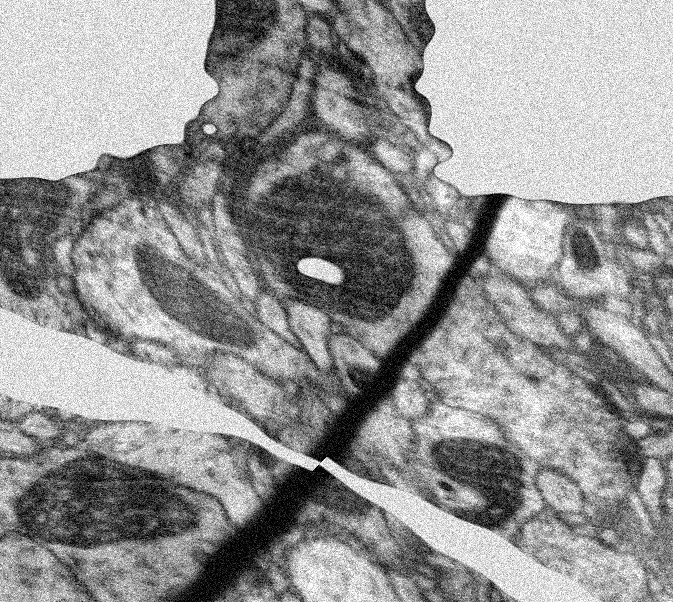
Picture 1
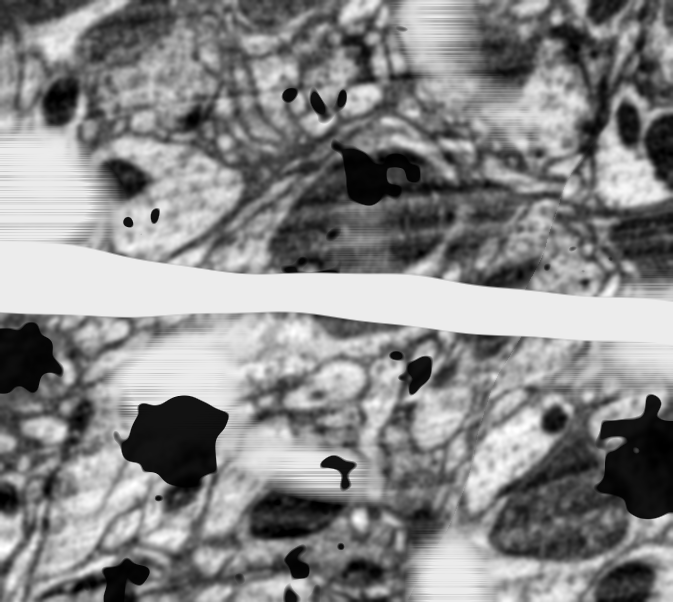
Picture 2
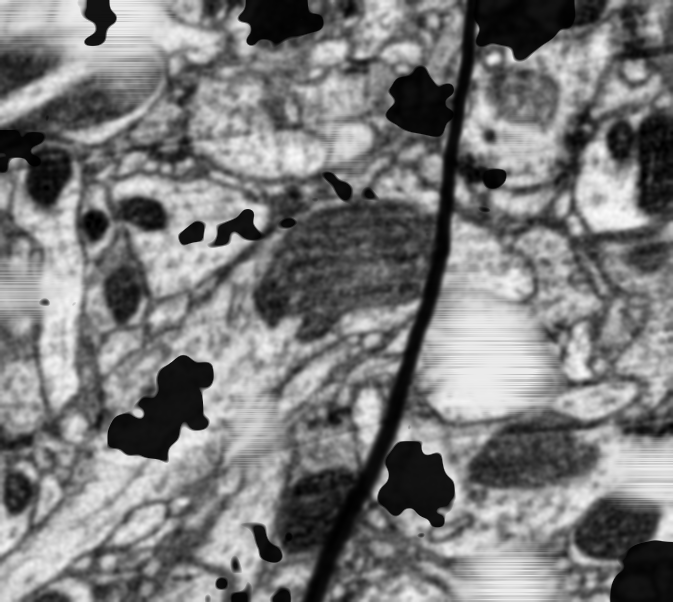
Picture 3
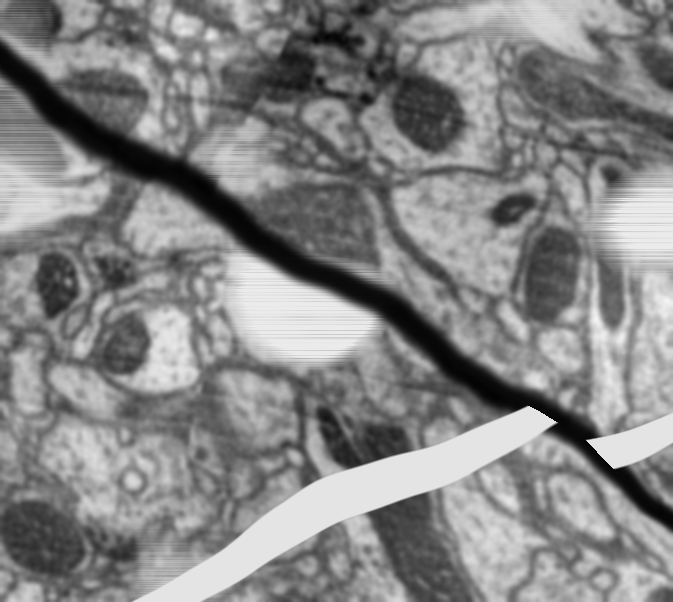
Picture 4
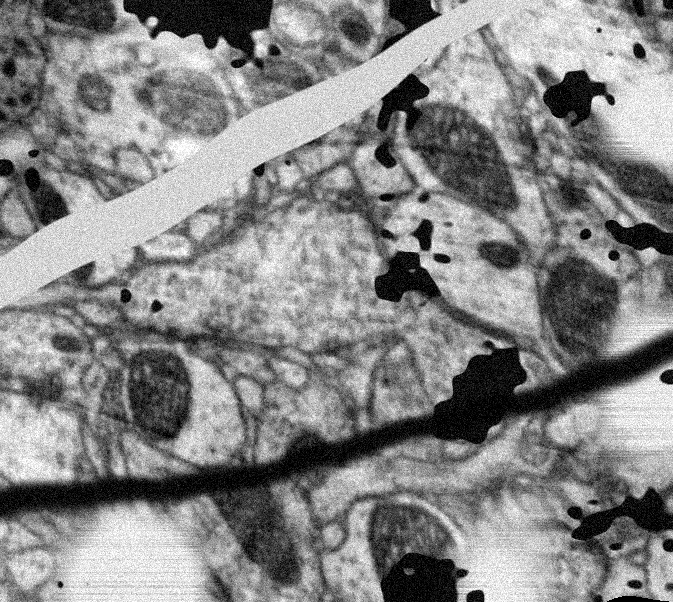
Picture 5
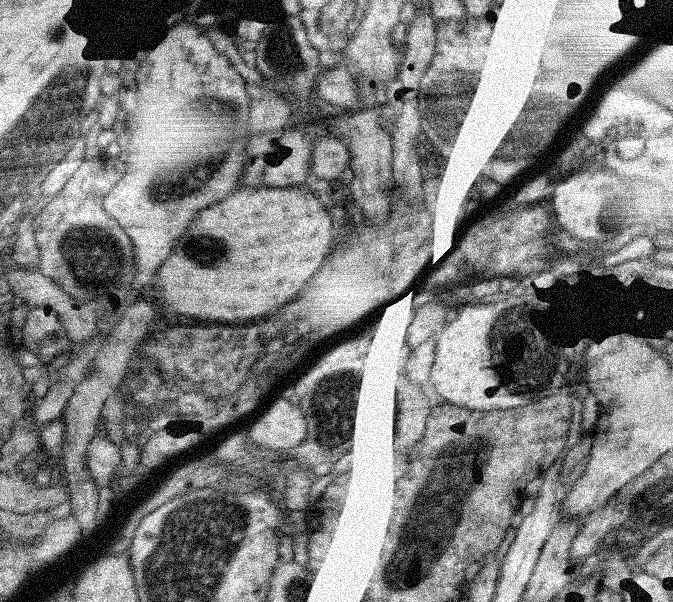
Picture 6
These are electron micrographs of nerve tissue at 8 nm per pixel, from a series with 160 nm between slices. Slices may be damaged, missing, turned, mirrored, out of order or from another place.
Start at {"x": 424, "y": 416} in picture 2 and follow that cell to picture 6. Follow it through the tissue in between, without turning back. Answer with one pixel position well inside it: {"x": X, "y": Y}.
{"x": 346, "y": 405}

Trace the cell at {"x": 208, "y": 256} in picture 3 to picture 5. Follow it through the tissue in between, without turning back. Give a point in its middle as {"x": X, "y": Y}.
{"x": 463, "y": 254}

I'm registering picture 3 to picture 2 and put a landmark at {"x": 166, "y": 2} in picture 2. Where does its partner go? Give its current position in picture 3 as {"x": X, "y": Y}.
{"x": 161, "y": 56}

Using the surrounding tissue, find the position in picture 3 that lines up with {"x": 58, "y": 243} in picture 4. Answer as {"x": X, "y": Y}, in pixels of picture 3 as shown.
{"x": 628, "y": 294}

